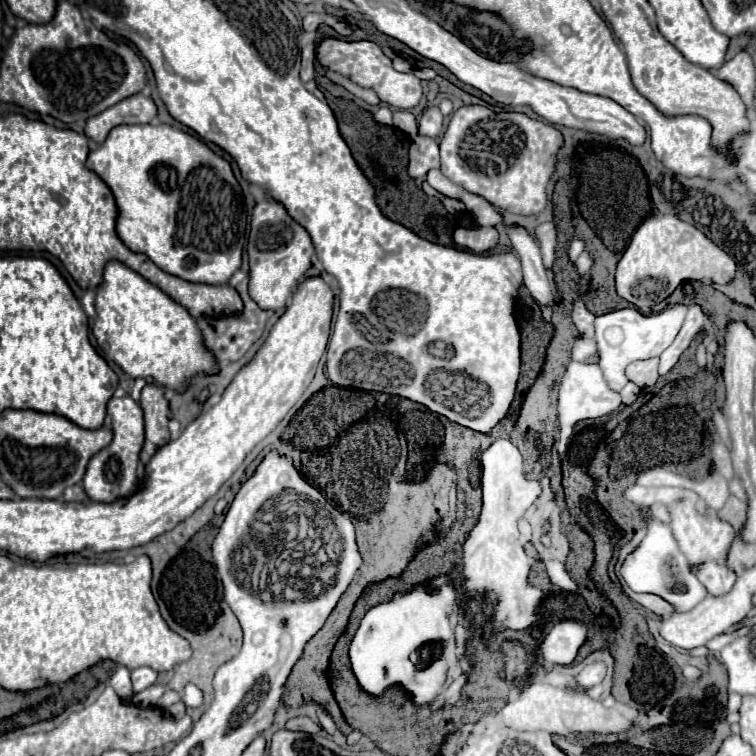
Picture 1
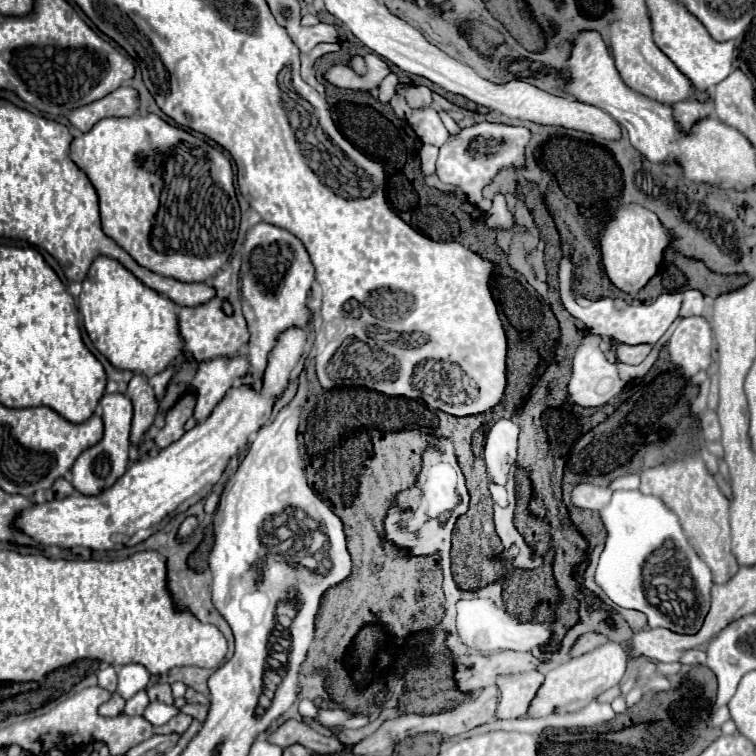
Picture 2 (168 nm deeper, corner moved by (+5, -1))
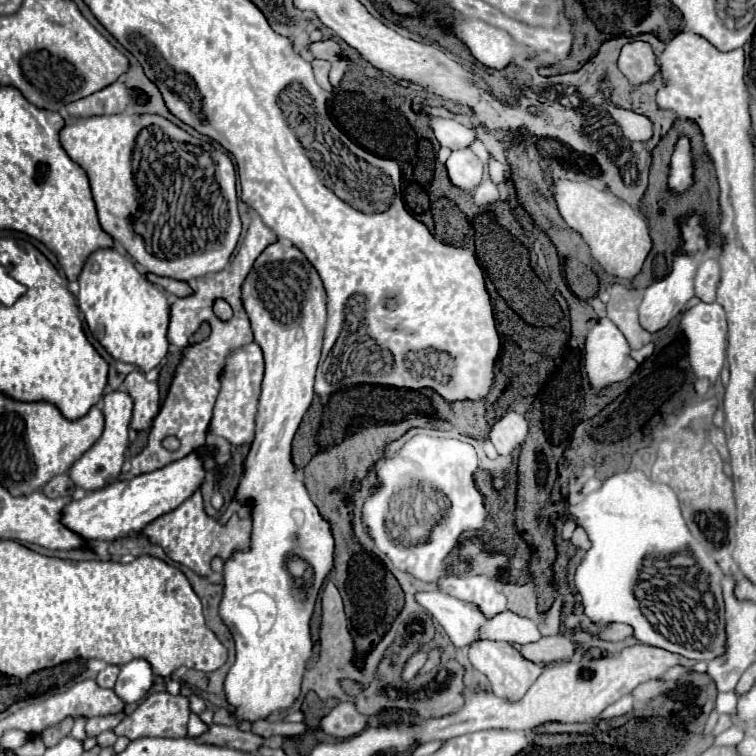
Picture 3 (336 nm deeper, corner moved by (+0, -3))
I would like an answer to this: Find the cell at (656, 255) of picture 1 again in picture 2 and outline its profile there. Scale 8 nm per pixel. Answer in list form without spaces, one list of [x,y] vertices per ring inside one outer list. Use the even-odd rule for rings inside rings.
[[[632,204],[624,208],[616,205],[616,208],[616,216],[610,218],[610,224],[604,226],[604,234],[600,234],[602,264],[610,282],[618,290],[630,294],[630,298],[636,298],[638,290],[642,290],[642,286],[646,286],[646,282],[650,282],[650,278],[658,274],[658,266],[662,266],[662,250],[666,250],[666,246],[672,246],[674,236],[670,230],[666,230],[666,226],[654,212],[642,206]]]

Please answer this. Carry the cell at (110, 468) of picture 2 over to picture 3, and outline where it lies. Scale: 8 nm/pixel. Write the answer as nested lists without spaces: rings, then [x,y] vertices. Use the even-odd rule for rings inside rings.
[[[115,390],[111,394],[103,396],[103,416],[105,416],[105,430],[101,438],[69,468],[69,476],[75,486],[81,486],[85,490],[99,490],[111,482],[117,480],[121,466],[125,462],[125,450],[127,450],[127,430],[131,422],[133,412],[133,400],[123,390]]]

